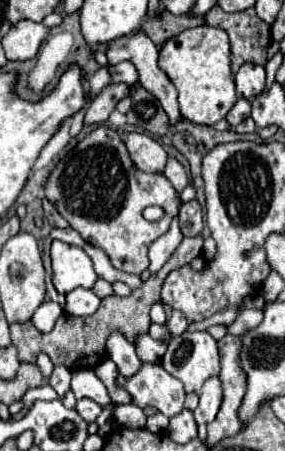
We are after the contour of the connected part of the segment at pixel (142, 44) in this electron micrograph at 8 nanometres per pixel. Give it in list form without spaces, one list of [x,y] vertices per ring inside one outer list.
[[[135,31],[131,35],[113,39],[105,53],[111,65],[131,61],[139,73],[139,83],[161,101],[171,123],[177,123],[181,119],[177,105],[177,89],[173,87],[169,77],[159,69],[159,49],[143,31]]]

